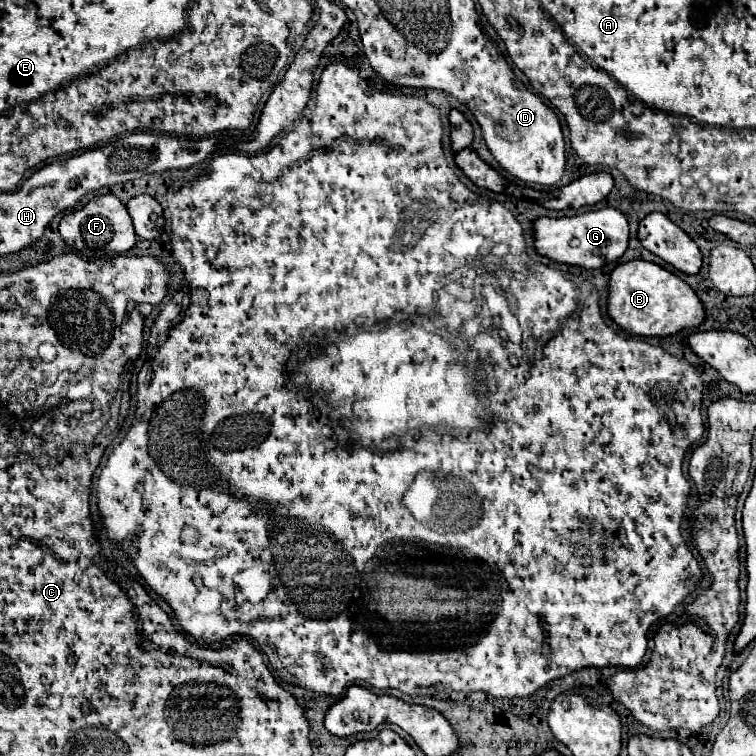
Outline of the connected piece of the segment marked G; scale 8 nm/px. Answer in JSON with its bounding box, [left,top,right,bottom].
[535,207,629,269]

